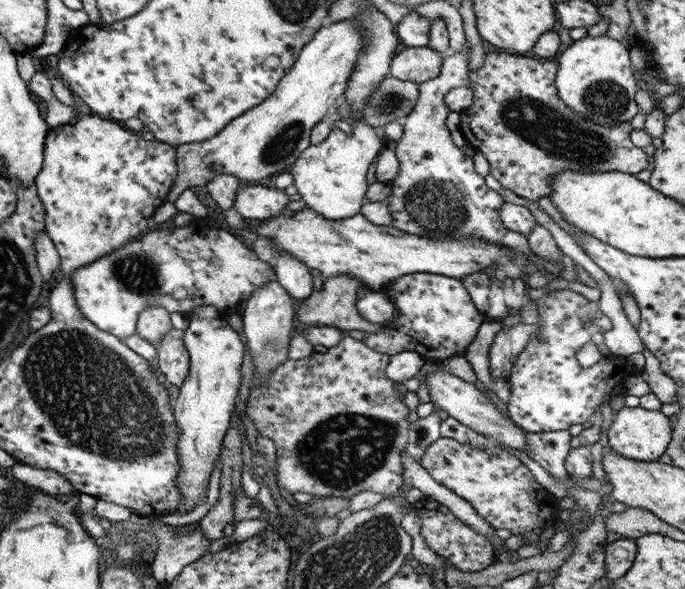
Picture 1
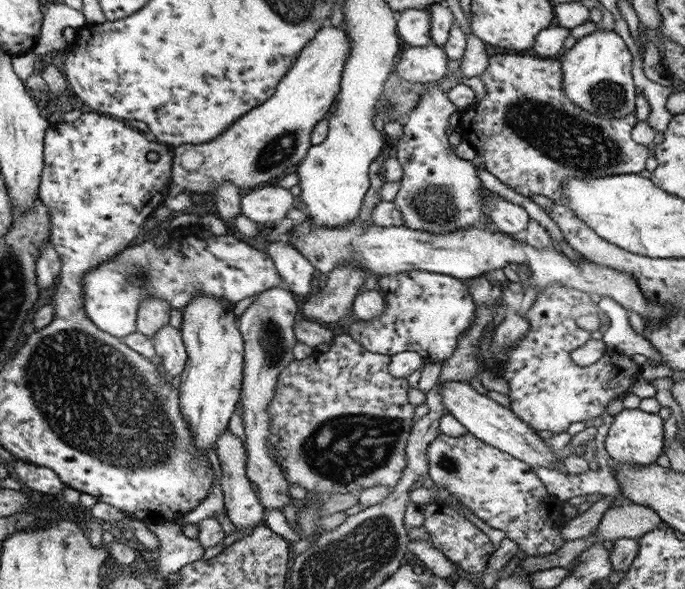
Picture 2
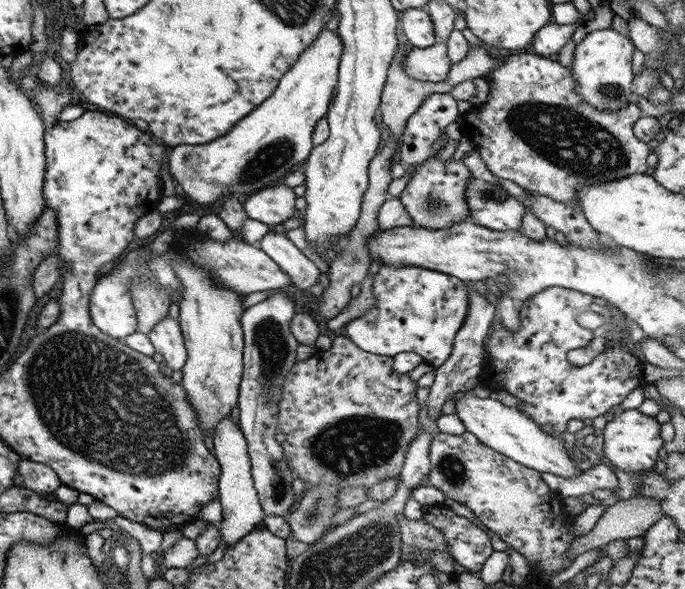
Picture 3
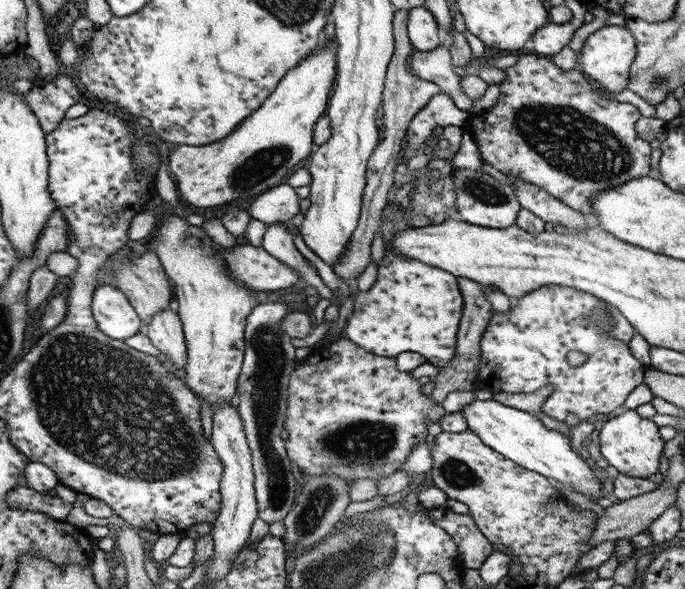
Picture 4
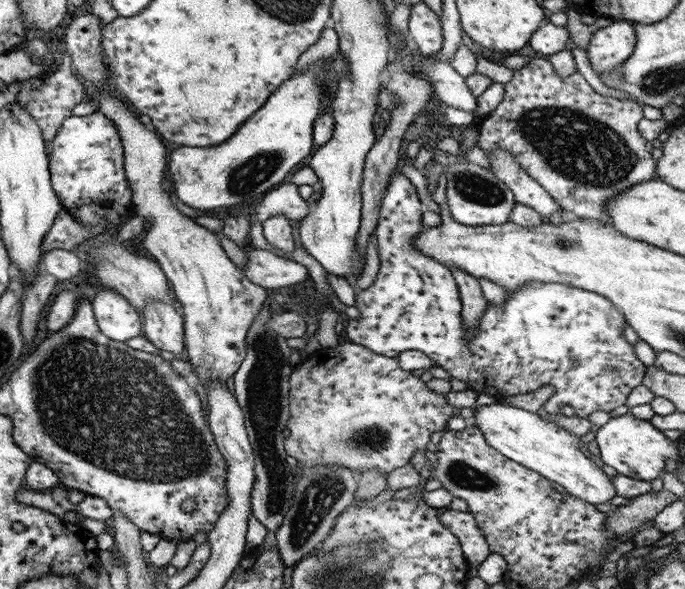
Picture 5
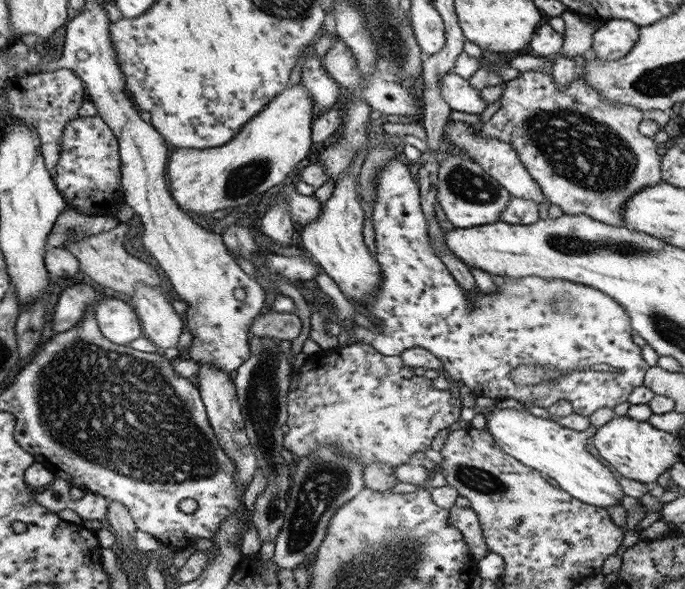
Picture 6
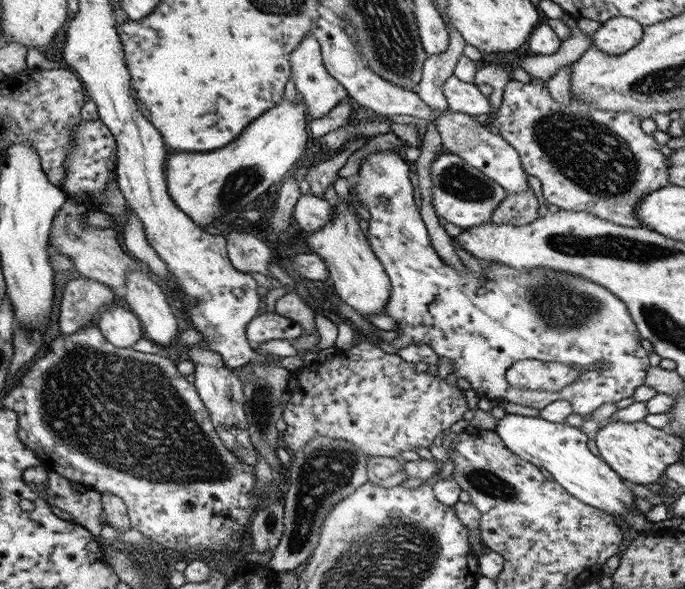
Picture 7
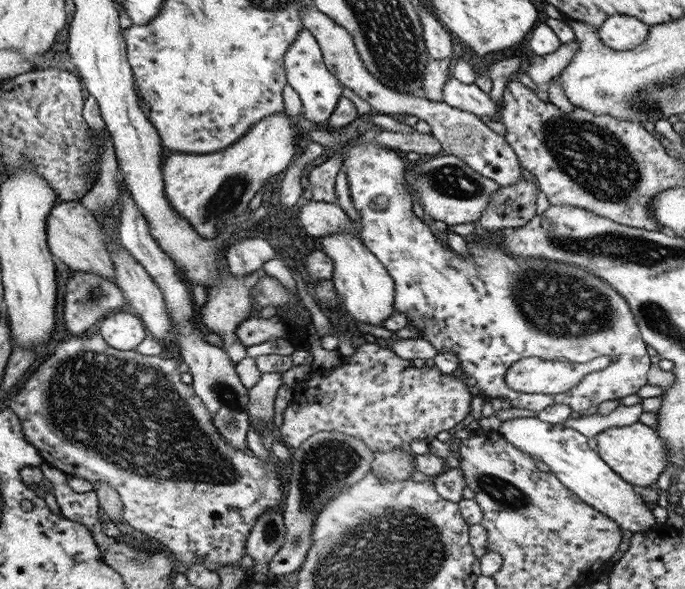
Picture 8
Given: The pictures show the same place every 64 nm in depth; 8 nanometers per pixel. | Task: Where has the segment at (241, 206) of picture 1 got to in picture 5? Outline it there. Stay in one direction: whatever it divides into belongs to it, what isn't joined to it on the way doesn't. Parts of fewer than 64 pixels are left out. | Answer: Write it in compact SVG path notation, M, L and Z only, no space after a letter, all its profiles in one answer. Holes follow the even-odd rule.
M289 182L267 190L253 210L257 221L267 220L274 214L284 214L289 221L300 221L308 208L309 204L297 193L297 186Z

